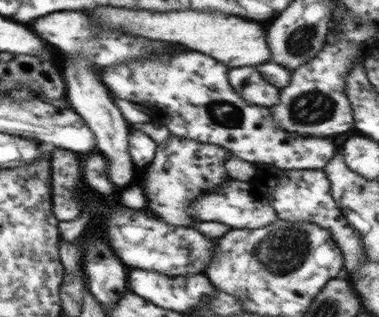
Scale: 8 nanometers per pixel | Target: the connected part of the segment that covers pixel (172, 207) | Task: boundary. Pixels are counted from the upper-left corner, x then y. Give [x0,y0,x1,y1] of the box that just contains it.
[138,134,234,227]

